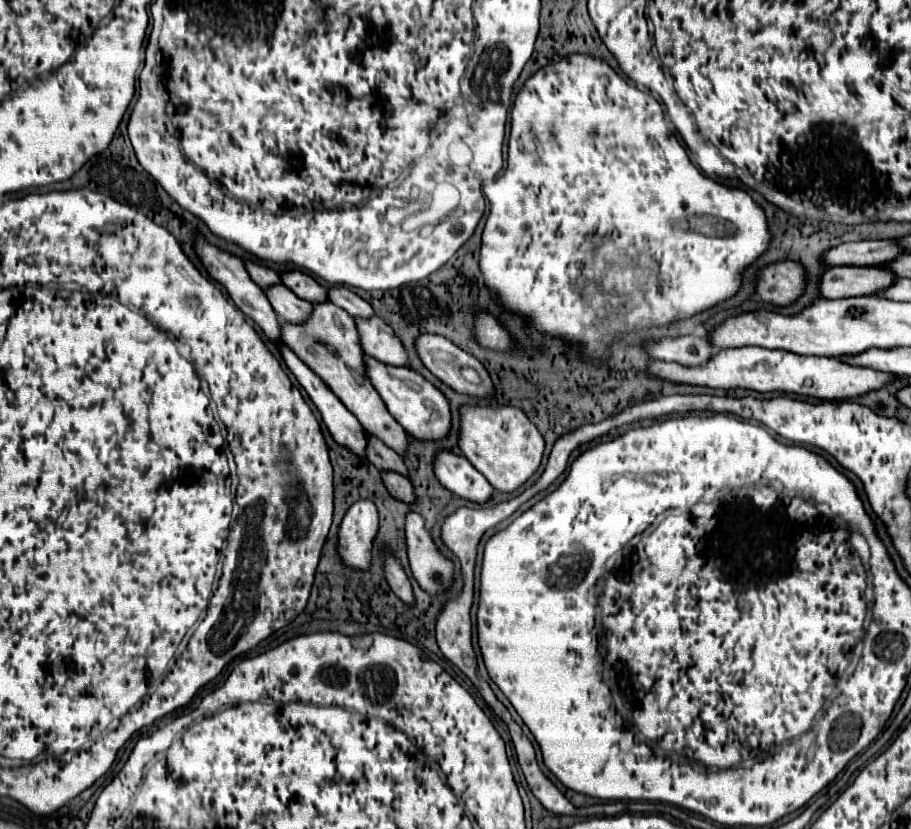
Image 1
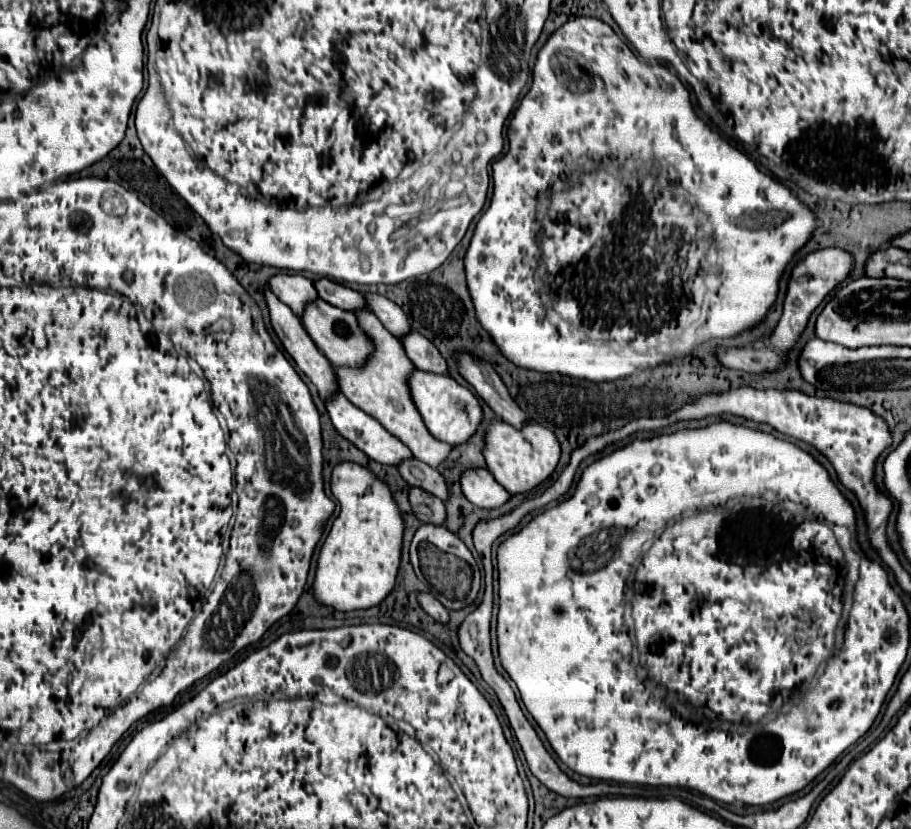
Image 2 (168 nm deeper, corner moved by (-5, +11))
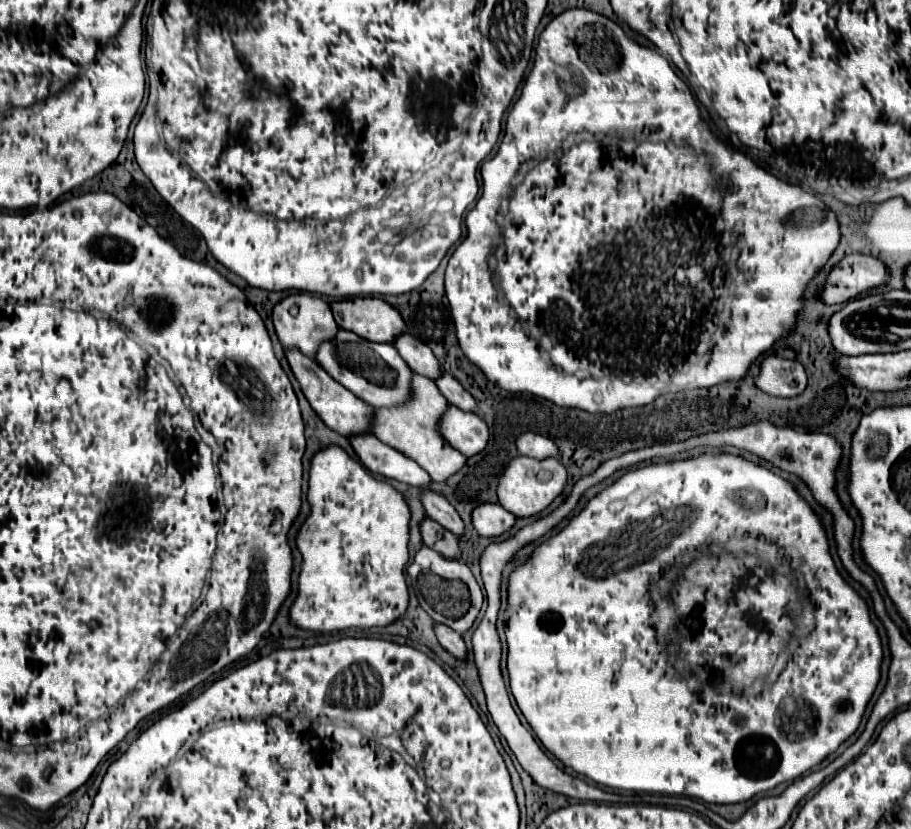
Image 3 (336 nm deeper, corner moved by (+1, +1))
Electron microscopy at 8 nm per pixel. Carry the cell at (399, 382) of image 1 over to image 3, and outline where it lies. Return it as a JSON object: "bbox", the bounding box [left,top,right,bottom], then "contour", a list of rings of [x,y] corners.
{"bbox":[441,405,489,457],"contour":[[[449,405],[445,419],[441,421],[443,437],[453,443],[463,455],[471,457],[481,453],[489,441],[489,429],[485,421],[475,413],[465,413],[455,405]]]}

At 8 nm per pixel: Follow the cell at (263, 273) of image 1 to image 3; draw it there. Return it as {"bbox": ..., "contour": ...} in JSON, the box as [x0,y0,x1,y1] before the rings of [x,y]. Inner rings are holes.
{"bbox":[273,293,339,359],"contour":[[[295,293],[295,295],[289,295],[283,301],[279,301],[273,307],[273,323],[275,323],[277,337],[285,349],[297,349],[311,359],[315,359],[319,345],[325,341],[333,341],[339,331],[339,325],[335,323],[333,313],[331,313],[331,303],[327,299],[323,299],[319,295],[311,295],[311,293]],[[293,305],[299,307],[297,317],[291,317],[291,313],[289,313],[289,309]]]}

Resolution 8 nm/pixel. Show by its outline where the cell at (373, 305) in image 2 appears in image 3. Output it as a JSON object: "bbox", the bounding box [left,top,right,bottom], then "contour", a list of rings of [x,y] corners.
{"bbox":[395,333,443,381],"contour":[[[409,333],[395,339],[395,349],[409,363],[409,367],[419,375],[425,375],[427,379],[433,379],[433,381],[443,375],[443,367],[433,355],[433,351],[419,339],[411,337]]]}

